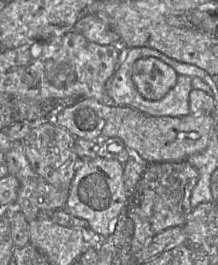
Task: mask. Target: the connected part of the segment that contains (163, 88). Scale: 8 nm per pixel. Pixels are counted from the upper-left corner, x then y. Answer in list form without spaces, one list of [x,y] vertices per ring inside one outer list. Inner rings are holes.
[[[143,57],[132,66],[131,77],[139,93],[148,100],[162,99],[176,84],[178,73],[155,57]]]

